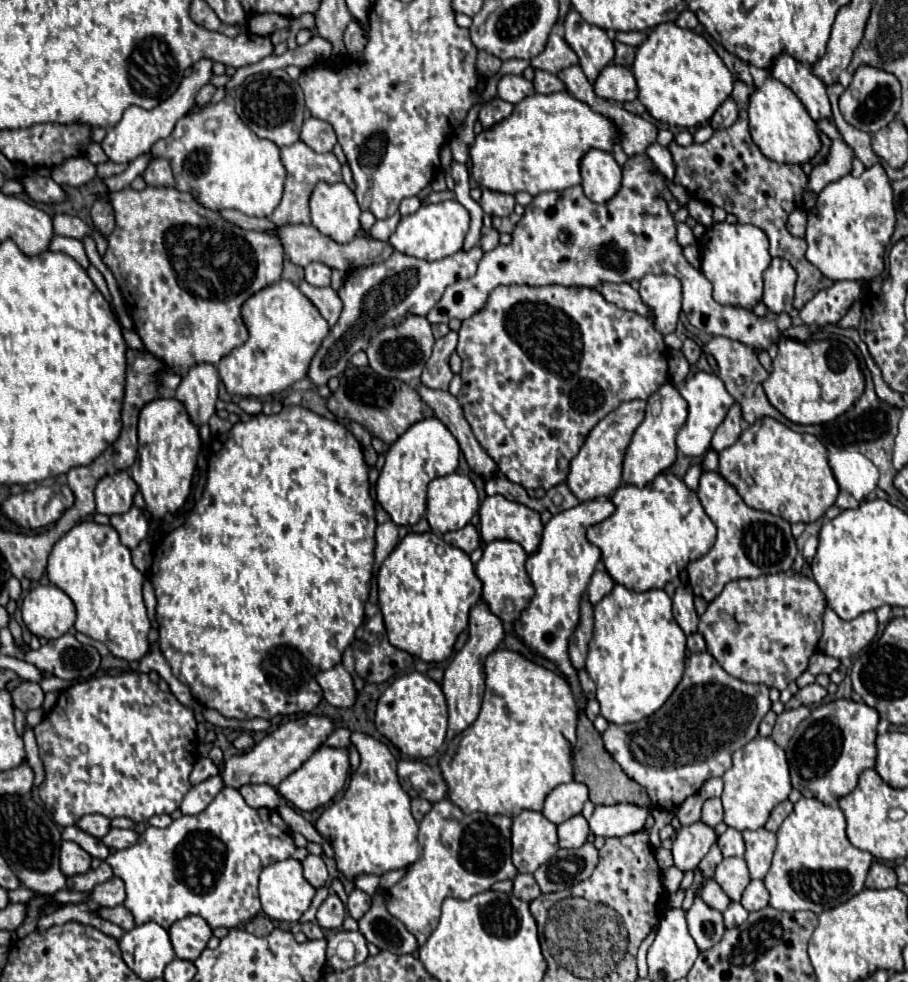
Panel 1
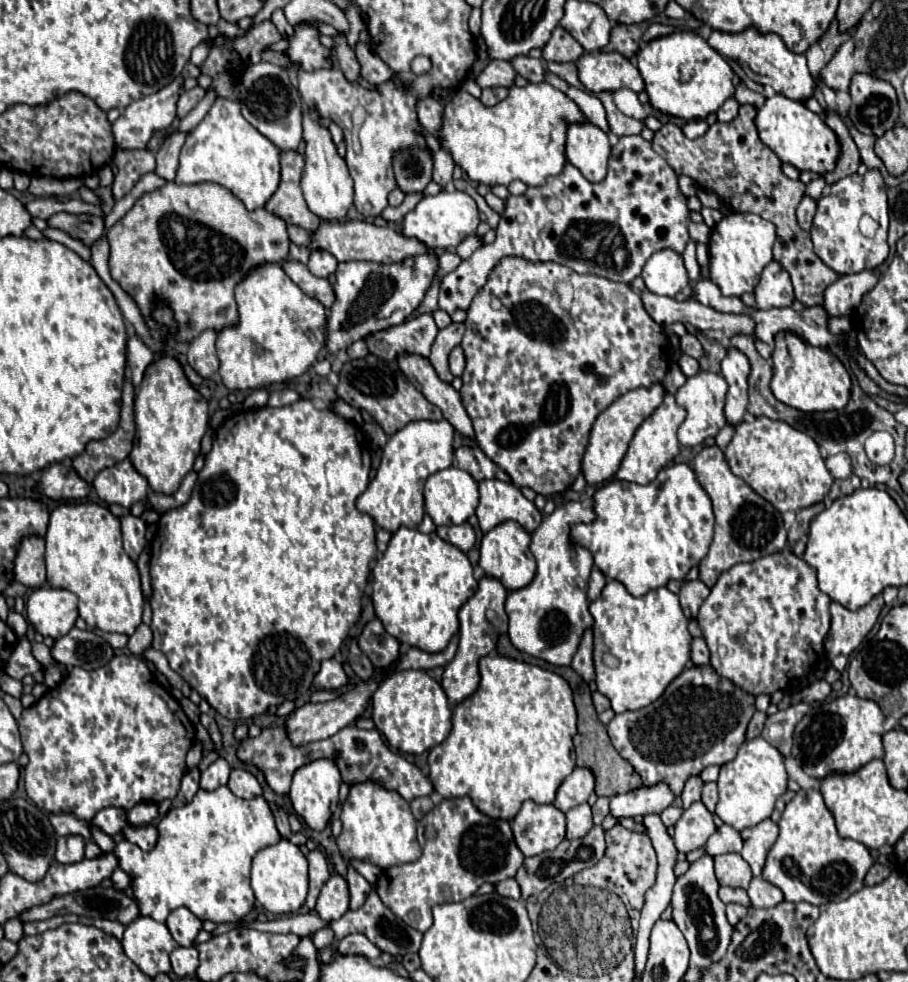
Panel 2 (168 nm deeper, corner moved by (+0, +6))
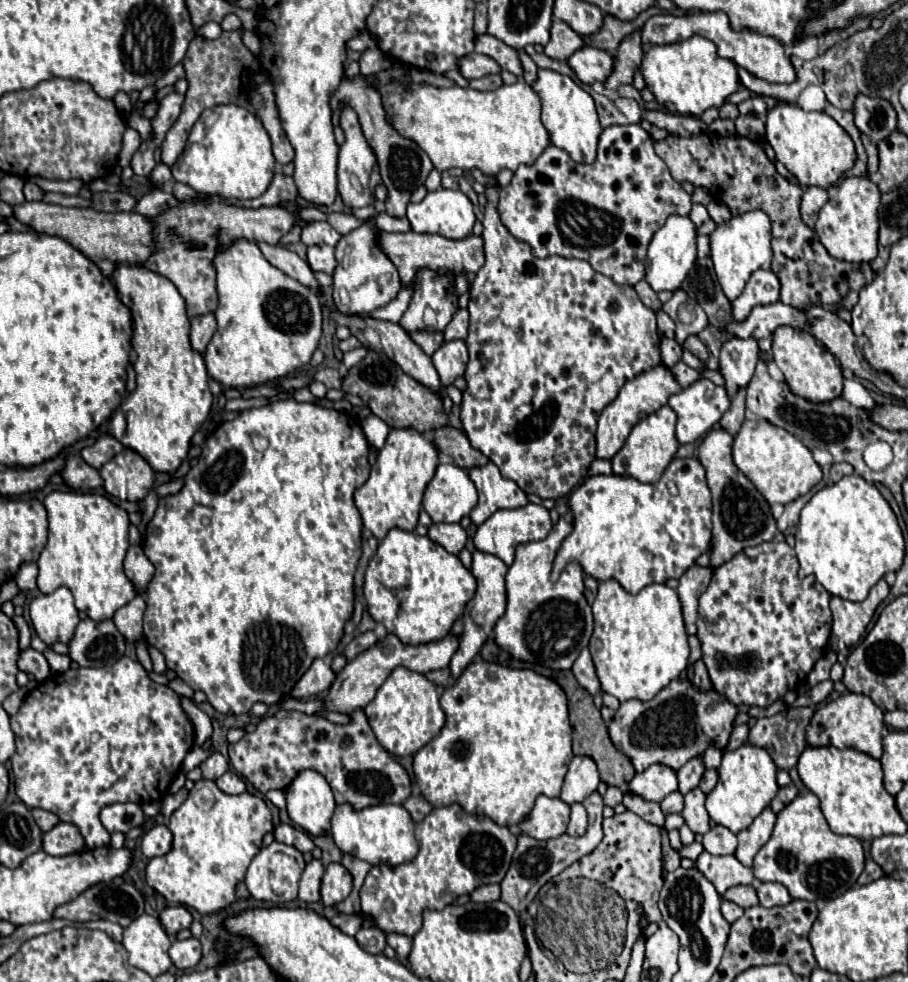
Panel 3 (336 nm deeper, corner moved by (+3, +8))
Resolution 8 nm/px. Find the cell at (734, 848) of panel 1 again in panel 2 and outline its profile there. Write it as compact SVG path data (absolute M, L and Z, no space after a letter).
M724 824L720 826L706 844L706 852L710 856L718 856L718 854L728 854L728 852L740 852L742 850L742 838L740 832L734 830L732 826Z

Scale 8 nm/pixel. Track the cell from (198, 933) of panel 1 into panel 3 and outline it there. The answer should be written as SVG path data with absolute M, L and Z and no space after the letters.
M165 906L159 912L159 922L167 930L167 934L177 934L179 930L185 930L191 926L191 914L185 906Z

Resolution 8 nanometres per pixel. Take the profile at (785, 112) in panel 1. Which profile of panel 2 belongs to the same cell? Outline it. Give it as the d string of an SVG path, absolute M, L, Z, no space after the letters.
M774 94L756 112L756 128L760 140L786 164L798 170L812 170L818 174L832 172L840 156L836 134L824 124L824 120L810 112L802 102L790 100L784 94Z

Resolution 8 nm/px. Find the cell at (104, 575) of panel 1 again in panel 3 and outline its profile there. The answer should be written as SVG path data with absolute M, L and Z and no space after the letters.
M51 492L45 496L49 540L37 560L37 588L43 594L59 586L71 590L75 606L93 620L113 618L115 610L137 596L133 584L123 572L123 558L129 548L129 518L115 502L101 494Z

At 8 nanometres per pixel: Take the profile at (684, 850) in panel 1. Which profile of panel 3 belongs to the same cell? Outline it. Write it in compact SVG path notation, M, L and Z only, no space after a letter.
M693 788L685 794L685 808L681 814L695 834L705 834L709 830L709 814L705 810L705 794L701 788Z

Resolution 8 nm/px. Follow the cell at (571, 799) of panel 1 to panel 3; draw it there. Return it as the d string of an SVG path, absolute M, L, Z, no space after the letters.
M575 756L569 764L569 772L565 776L561 800L567 804L583 802L591 792L599 786L599 772L595 762L589 756Z

